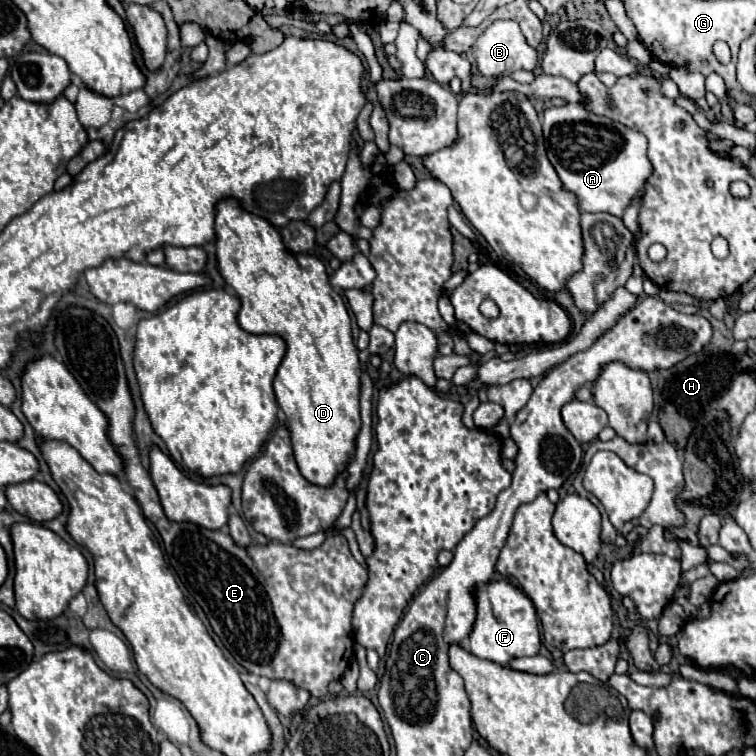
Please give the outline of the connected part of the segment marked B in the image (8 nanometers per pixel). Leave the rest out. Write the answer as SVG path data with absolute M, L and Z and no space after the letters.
M497 20L493 22L473 44L473 48L467 52L467 60L471 62L473 76L477 84L471 84L475 90L491 90L491 82L497 78L511 76L515 70L533 70L537 64L537 50L533 50L527 42L525 36L521 34L517 22L513 20Z

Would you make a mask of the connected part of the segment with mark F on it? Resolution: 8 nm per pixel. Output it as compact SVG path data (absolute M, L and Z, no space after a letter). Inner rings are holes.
M507 580L477 586L477 620L469 636L469 652L495 664L509 664L513 658L539 654L539 648L541 634L533 602Z

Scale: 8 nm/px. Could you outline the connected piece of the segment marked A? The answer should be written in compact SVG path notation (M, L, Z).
M565 104L561 108L547 108L543 114L543 134L547 156L555 166L565 190L573 190L579 196L581 212L609 212L623 216L629 202L645 188L645 182L653 174L653 166L647 158L647 138L621 122L607 116L597 116L589 112L583 104Z

